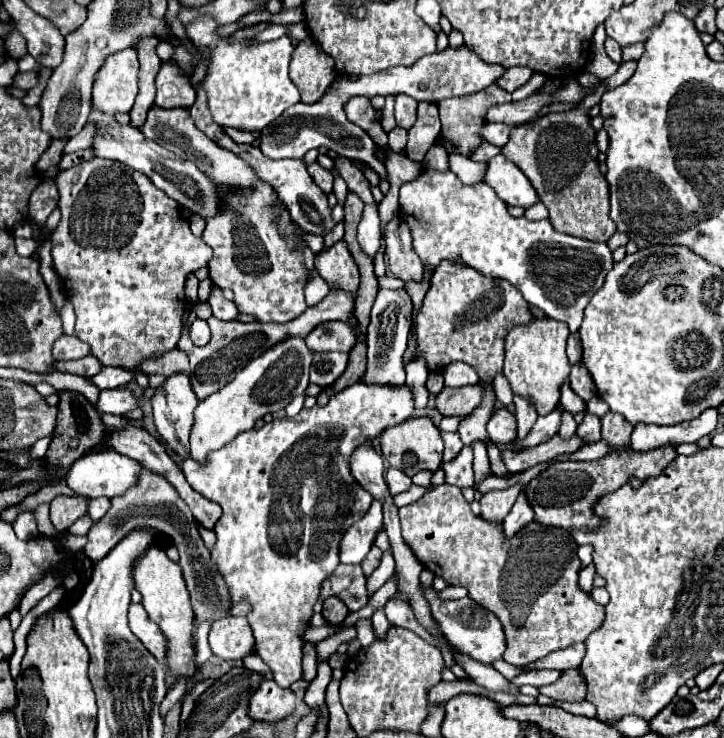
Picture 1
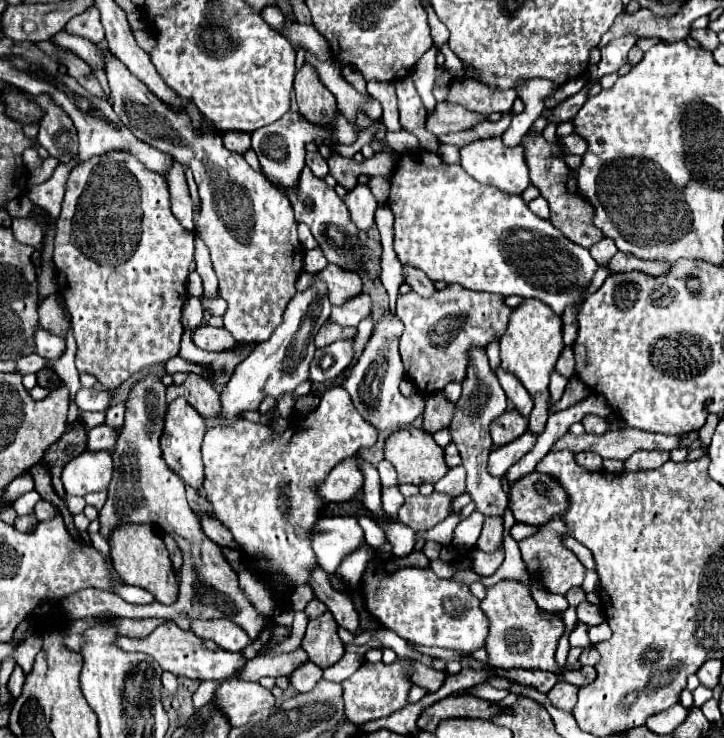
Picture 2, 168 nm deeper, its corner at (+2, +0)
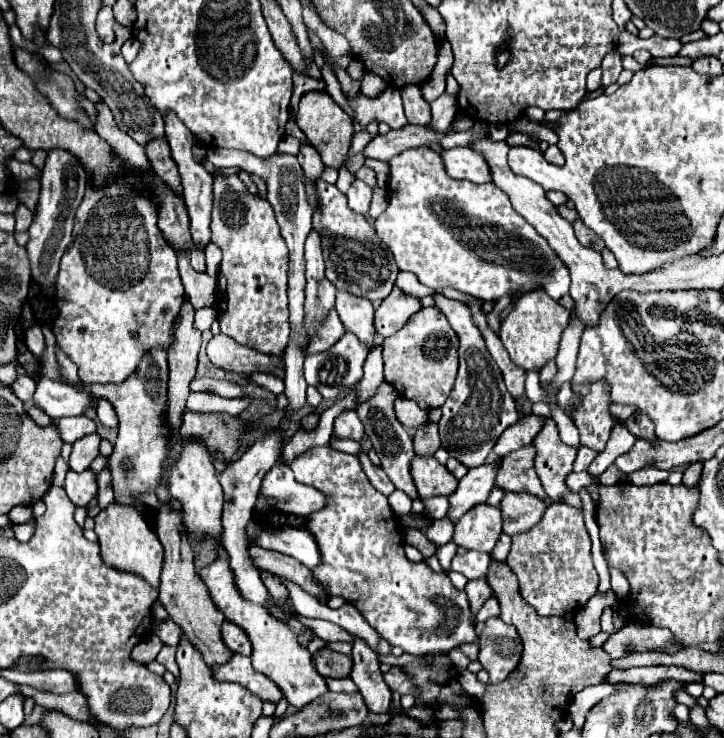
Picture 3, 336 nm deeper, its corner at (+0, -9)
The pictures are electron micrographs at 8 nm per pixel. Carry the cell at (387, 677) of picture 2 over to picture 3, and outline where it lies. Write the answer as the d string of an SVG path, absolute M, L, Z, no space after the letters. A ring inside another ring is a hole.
M347 677L347 679L325 679L327 681L327 687L329 687L329 691L343 691L343 693L353 693L353 691L357 691L357 687L355 687L355 683Z

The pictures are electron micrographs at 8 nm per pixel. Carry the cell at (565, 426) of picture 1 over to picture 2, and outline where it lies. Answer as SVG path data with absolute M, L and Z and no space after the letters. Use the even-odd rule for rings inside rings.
M557 371L552 372L549 384L550 402L552 404L561 399L567 383L568 379L561 376Z

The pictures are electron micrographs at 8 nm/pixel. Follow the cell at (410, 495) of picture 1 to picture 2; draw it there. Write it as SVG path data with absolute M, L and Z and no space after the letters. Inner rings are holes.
M385 488L383 490L383 510L389 516L397 516L397 510L401 508L405 496L397 488Z

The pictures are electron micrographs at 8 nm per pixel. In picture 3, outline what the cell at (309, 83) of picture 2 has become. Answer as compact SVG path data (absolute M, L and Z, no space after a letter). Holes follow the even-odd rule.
M319 91L305 93L301 97L299 109L295 113L295 123L305 133L307 141L317 149L317 153L321 155L321 159L327 167L339 169L341 165L345 165L345 157L347 157L351 139L353 139L353 123L349 119L349 115L331 99L331 95L319 93Z

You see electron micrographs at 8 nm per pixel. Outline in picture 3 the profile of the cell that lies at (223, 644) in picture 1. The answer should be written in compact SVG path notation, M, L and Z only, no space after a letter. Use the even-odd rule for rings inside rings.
M225 621L221 631L223 631L223 641L225 641L225 645L227 645L233 653L251 655L251 641L249 641L247 633L245 633L241 627L233 625L231 621Z

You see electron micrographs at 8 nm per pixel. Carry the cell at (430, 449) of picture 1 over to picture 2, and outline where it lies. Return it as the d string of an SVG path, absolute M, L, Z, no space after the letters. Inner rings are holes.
M403 428L403 430L393 432L385 440L385 460L389 460L395 466L401 484L405 482L407 484L423 484L423 482L435 484L447 472L447 466L443 460L443 448L433 440L429 432L423 432L417 428Z

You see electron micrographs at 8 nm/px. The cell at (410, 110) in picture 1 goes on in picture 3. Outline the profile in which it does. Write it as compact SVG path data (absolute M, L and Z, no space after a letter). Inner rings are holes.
M405 85L405 89L401 89L401 97L409 123L427 125L427 121L431 119L431 109L429 103L423 99L421 89L415 85Z

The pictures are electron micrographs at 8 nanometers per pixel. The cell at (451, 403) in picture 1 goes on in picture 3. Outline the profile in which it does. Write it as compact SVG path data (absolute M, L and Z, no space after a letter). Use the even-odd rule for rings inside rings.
M425 423L423 427L419 427L415 437L413 437L413 445L415 445L417 455L433 455L441 445L437 425L435 423Z

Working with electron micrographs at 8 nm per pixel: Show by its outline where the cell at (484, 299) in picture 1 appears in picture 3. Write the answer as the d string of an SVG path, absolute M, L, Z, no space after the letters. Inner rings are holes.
M425 307L415 313L401 331L383 341L385 381L393 385L401 397L415 401L425 411L441 407L457 377L457 347L459 339L447 317L435 307Z

